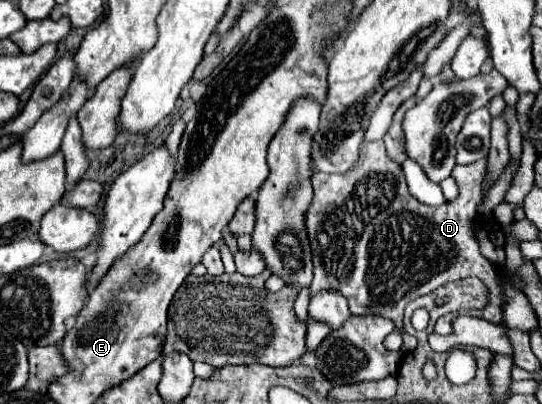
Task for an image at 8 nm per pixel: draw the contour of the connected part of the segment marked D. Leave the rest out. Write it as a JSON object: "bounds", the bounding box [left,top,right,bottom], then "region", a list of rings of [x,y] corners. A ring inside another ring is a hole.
{"bounds":[306,141,504,331],"region":[[[368,141],[360,149],[358,163],[344,175],[326,175],[316,171],[312,177],[314,197],[310,209],[306,211],[306,231],[312,245],[314,261],[314,283],[310,285],[310,297],[322,289],[340,291],[352,315],[380,315],[392,319],[402,331],[402,315],[408,301],[428,295],[438,287],[454,279],[478,277],[488,287],[488,303],[480,311],[466,311],[464,315],[482,317],[492,323],[502,321],[504,295],[500,289],[498,269],[480,253],[478,239],[472,233],[472,223],[476,221],[476,207],[480,203],[480,185],[484,181],[486,161],[474,161],[470,165],[456,165],[452,177],[460,187],[456,201],[444,203],[440,207],[430,207],[420,203],[408,193],[402,167],[390,161],[384,149],[384,141]]]}

